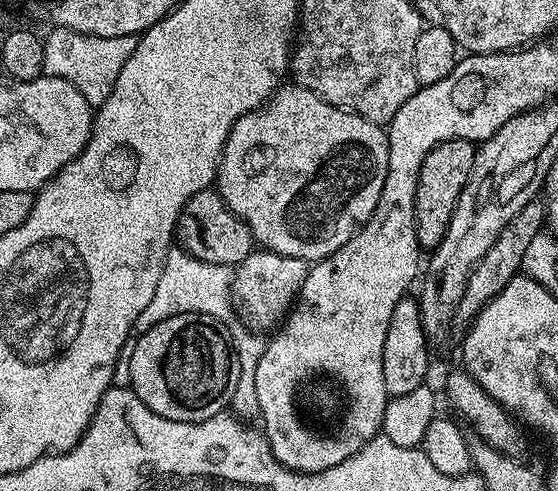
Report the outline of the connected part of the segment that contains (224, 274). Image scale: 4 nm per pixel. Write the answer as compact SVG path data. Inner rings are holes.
M171 248L167 252L163 276L159 276L159 288L155 288L151 304L147 304L147 308L139 312L136 329L141 332L150 330L155 328L155 324L180 314L206 314L218 320L225 320L234 310L231 274L226 267L207 264L203 260L191 257L186 250Z

